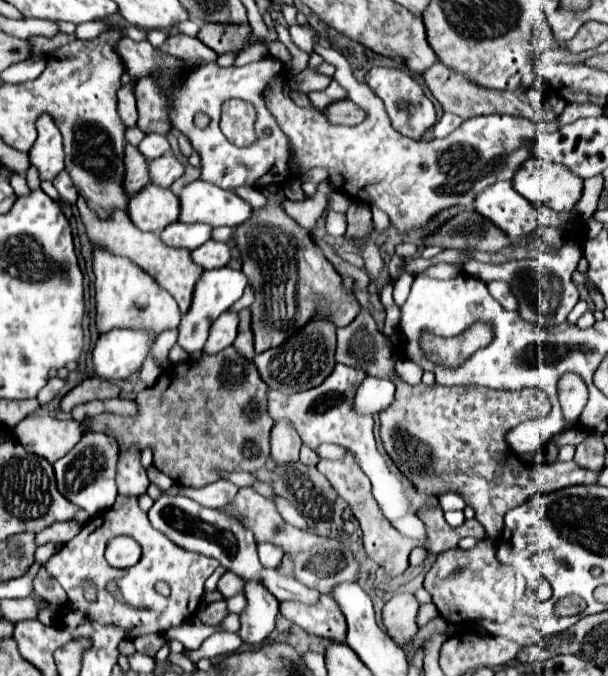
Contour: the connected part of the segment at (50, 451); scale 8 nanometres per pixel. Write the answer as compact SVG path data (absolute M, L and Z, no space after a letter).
M27 416L25 420L21 420L15 428L13 428L19 444L37 454L37 456L43 456L45 460L49 460L51 464L57 460L57 458L63 458L77 442L79 438L83 436L79 424L75 420L57 420L57 418L51 418L51 416Z

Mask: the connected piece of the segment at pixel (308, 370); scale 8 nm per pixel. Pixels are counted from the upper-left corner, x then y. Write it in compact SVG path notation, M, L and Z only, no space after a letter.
M315 296L317 312L313 318L295 332L295 336L289 336L281 346L265 350L253 358L263 382L269 388L281 388L291 392L309 390L313 386L319 386L335 368L335 348L337 348L337 326L331 322L331 314L325 310L327 300L323 296Z

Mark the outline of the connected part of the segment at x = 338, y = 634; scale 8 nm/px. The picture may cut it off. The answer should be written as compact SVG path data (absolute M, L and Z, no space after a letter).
M321 594L317 604L301 604L295 600L293 602L287 600L281 604L281 616L301 626L309 634L329 638L335 642L345 642L347 634L345 616L329 594Z

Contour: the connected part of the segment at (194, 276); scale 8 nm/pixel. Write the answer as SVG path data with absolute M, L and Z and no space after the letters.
M79 196L77 200L77 208L79 208L79 214L87 226L87 234L89 234L89 240L93 242L93 246L99 246L99 248L105 248L109 250L111 254L119 254L119 256L125 256L125 258L131 258L135 264L139 264L147 274L151 274L155 278L155 282L159 286L163 286L165 290L171 292L171 296L177 300L179 304L179 310L181 314L185 314L191 306L191 300L193 300L193 288L199 280L199 276L203 274L203 268L193 264L193 258L191 258L191 252L185 250L185 248L171 248L171 246L165 246L165 242L159 238L159 234L155 232L143 232L139 230L131 220L129 216L119 210L115 212L115 216L111 216L107 222L101 222L89 208L87 208L87 202L83 196Z

